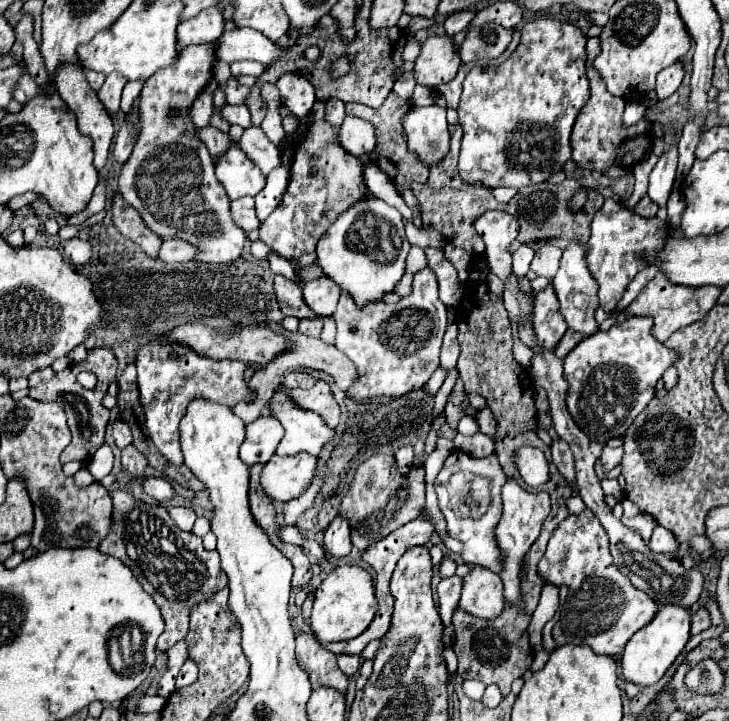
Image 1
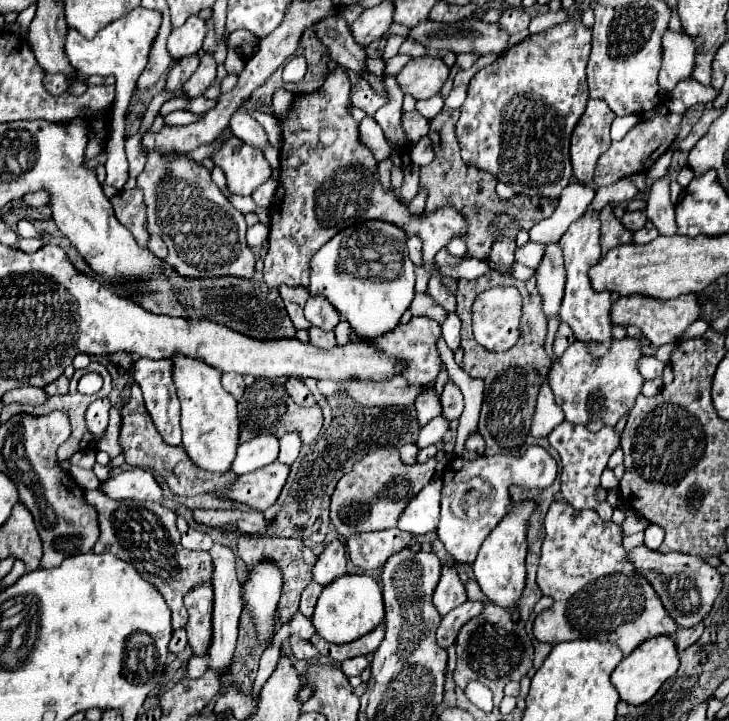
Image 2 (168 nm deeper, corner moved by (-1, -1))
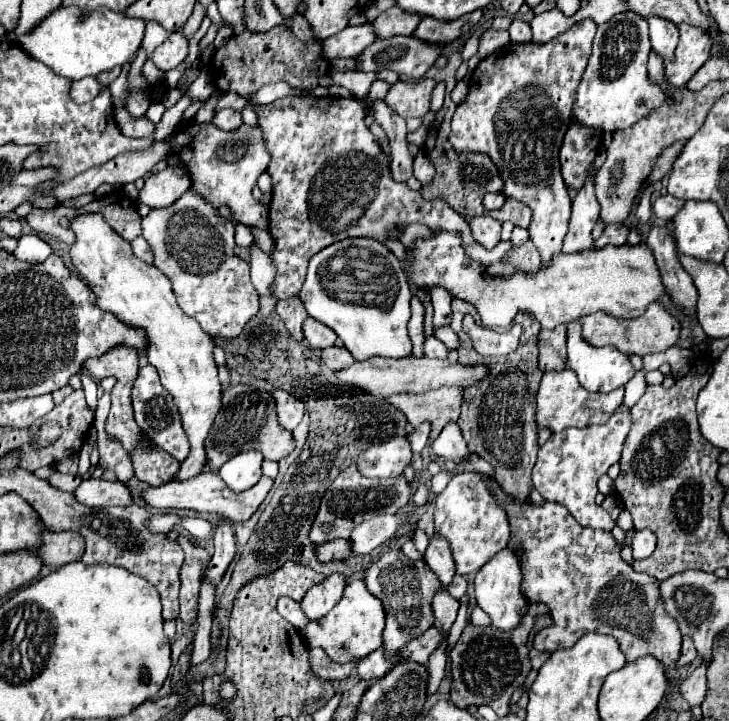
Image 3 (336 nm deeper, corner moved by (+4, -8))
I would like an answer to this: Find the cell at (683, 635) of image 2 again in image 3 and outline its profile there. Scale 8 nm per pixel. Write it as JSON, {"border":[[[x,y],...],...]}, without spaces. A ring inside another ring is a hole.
{"border":[[[682,637],[682,651],[680,651],[680,657],[676,661],[678,667],[684,667],[688,663],[692,663],[696,659],[696,647],[692,645],[692,639],[690,637]]]}

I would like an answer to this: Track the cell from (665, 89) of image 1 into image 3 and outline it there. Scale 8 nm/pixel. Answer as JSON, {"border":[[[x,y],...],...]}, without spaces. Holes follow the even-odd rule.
{"border":[[[650,17],[648,25],[650,25],[650,43],[654,53],[660,55],[664,61],[672,61],[678,45],[678,27],[660,17]]]}

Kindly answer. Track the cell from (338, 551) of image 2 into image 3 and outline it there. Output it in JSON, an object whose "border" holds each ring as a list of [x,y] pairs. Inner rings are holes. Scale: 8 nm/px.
{"border":[[[332,573],[322,583],[310,587],[302,599],[302,609],[306,617],[310,621],[324,617],[324,613],[328,613],[342,597],[344,587],[346,587],[346,577],[342,573]]]}

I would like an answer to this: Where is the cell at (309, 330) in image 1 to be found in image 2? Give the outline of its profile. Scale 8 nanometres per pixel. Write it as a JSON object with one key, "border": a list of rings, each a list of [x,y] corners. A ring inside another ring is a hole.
{"border":[[[311,328],[309,330],[309,338],[311,338],[311,344],[315,344],[317,348],[323,348],[323,350],[329,350],[329,348],[337,346],[333,332],[325,332],[325,330],[319,330],[319,328]]]}

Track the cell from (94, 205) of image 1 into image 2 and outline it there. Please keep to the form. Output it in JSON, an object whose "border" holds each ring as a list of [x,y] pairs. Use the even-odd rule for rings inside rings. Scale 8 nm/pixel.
{"border":[[[137,6],[131,10],[129,16],[123,16],[111,24],[107,24],[95,38],[85,40],[77,30],[67,28],[67,36],[65,36],[65,56],[69,58],[71,66],[81,74],[81,76],[89,76],[89,74],[113,74],[117,78],[117,98],[113,104],[113,114],[109,116],[111,120],[111,132],[109,132],[109,140],[107,140],[107,152],[109,152],[109,160],[105,164],[107,170],[107,180],[105,184],[115,186],[117,190],[123,188],[123,184],[129,178],[129,166],[127,166],[127,158],[125,158],[125,112],[127,112],[127,104],[133,96],[135,90],[135,82],[139,78],[139,74],[143,72],[145,64],[147,64],[147,54],[151,48],[151,42],[159,30],[161,24],[161,14],[157,10],[147,10],[143,6]]]}

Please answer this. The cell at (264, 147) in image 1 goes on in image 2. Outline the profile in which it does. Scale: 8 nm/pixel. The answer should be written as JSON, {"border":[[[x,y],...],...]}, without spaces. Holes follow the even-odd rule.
{"border":[[[239,108],[239,110],[231,116],[229,128],[231,128],[231,132],[233,132],[237,138],[249,142],[251,146],[263,148],[263,146],[267,144],[267,134],[265,134],[265,130],[261,128],[261,124],[259,124],[245,108]]]}

